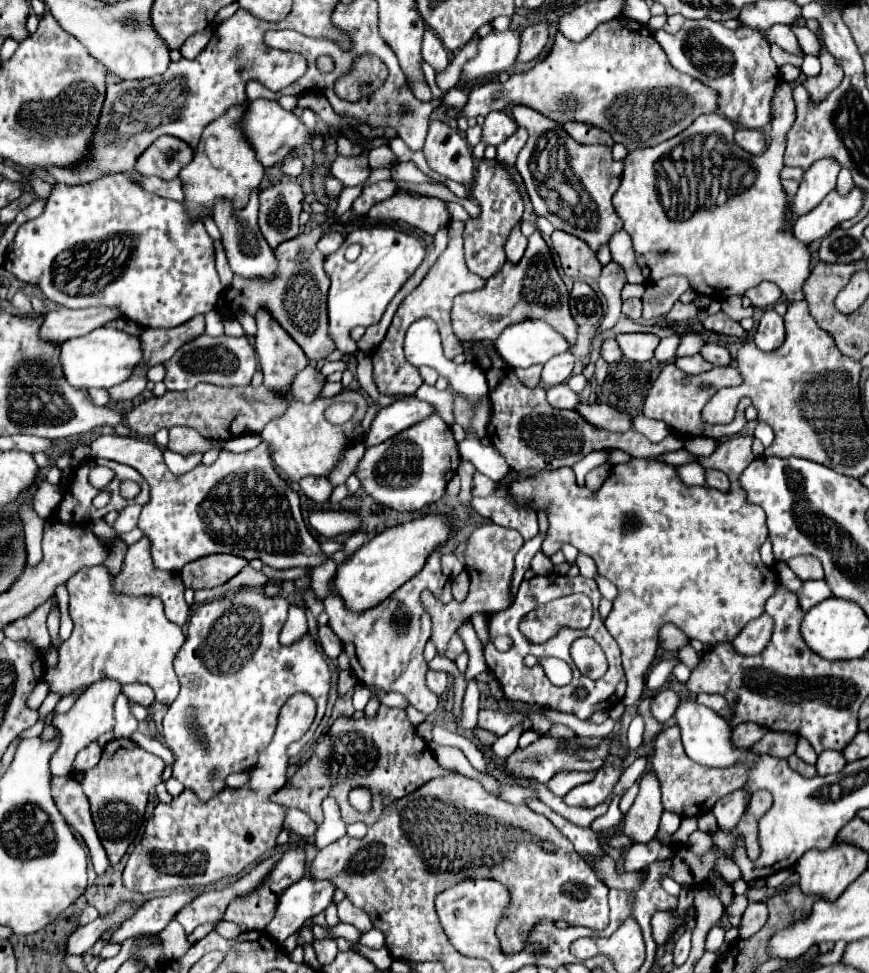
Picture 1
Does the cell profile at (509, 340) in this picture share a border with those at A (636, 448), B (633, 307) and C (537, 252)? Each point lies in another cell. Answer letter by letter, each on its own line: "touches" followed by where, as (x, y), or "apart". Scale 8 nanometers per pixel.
A: touches (500, 357)
B: apart
C: touches (536, 318)

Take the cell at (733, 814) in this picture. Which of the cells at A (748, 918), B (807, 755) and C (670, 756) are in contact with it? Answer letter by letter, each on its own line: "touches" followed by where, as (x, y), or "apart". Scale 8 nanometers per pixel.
A: apart
B: apart
C: touches (724, 796)

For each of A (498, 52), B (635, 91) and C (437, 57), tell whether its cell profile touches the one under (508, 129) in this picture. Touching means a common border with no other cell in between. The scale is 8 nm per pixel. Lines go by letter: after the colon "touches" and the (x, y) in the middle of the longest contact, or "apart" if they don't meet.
A: apart
B: touches (496, 110)
C: apart

